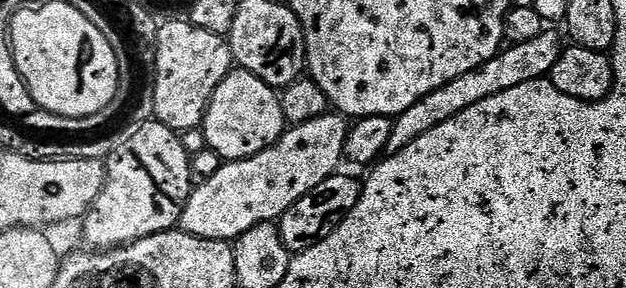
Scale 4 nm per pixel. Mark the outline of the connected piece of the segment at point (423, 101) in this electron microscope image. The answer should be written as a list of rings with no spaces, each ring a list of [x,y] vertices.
[[[546,28],[539,36],[527,40],[527,42],[510,45],[493,56],[486,63],[481,64],[475,70],[467,74],[459,75],[452,79],[446,86],[424,95],[410,110],[394,119],[391,138],[388,139],[386,153],[393,155],[405,148],[417,137],[421,137],[427,130],[449,121],[455,114],[462,113],[477,102],[485,101],[503,90],[514,89],[524,82],[535,81],[548,77],[565,49],[562,36],[552,28]]]

